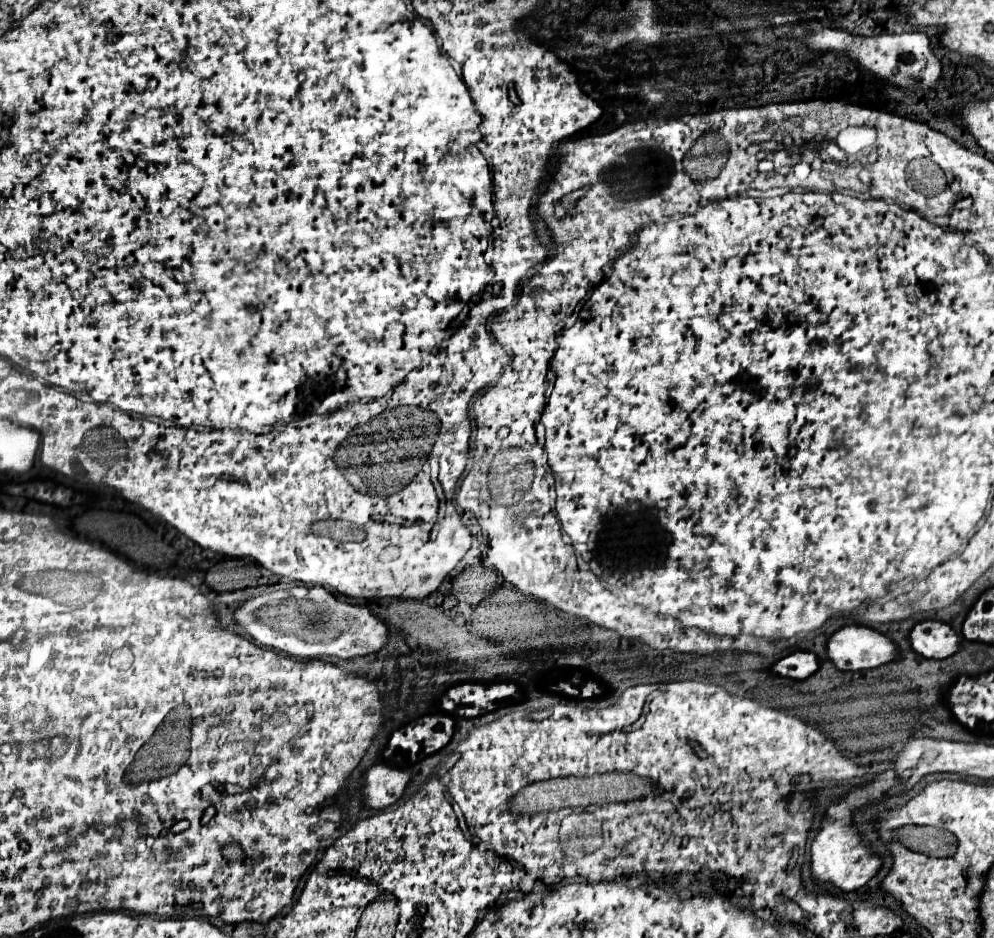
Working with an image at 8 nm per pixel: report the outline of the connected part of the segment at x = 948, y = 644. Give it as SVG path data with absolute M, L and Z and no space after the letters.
M925 620L915 624L909 640L917 654L933 660L945 660L957 654L961 648L959 634L949 624L939 620Z

